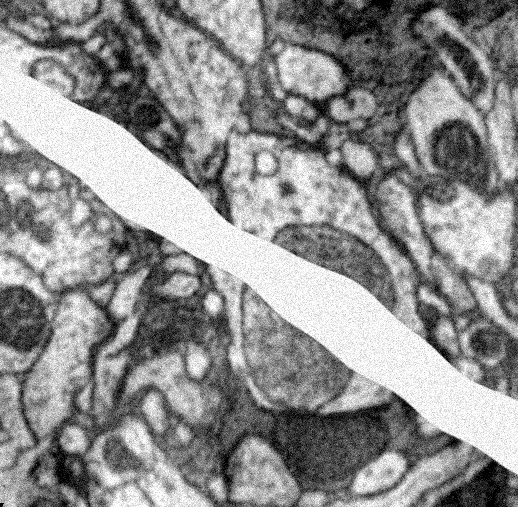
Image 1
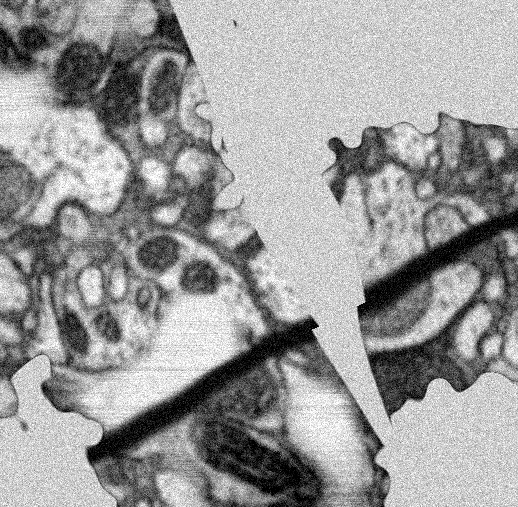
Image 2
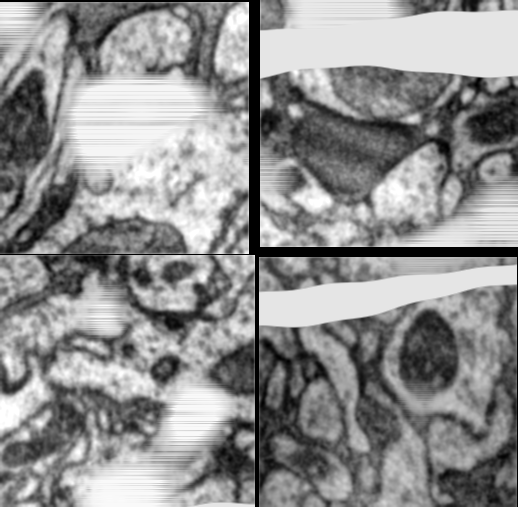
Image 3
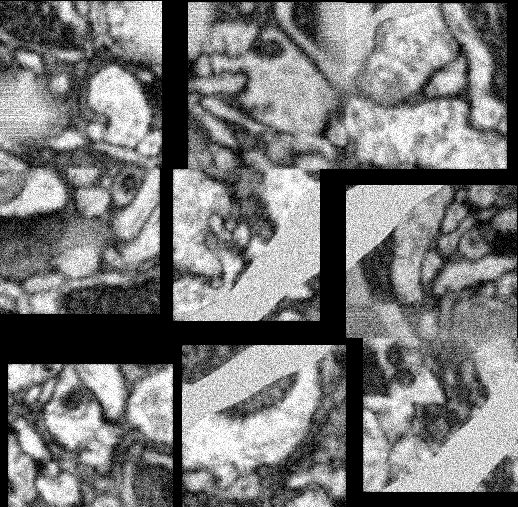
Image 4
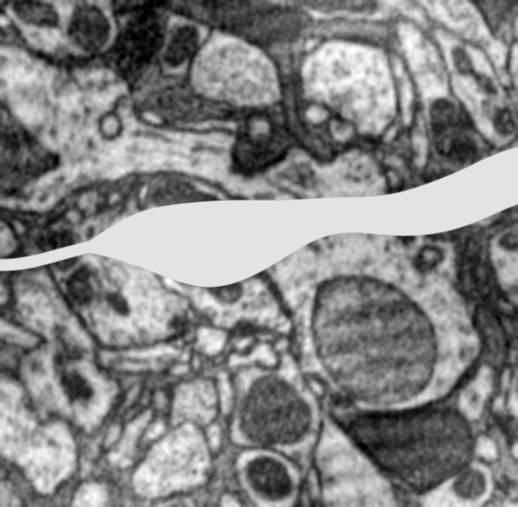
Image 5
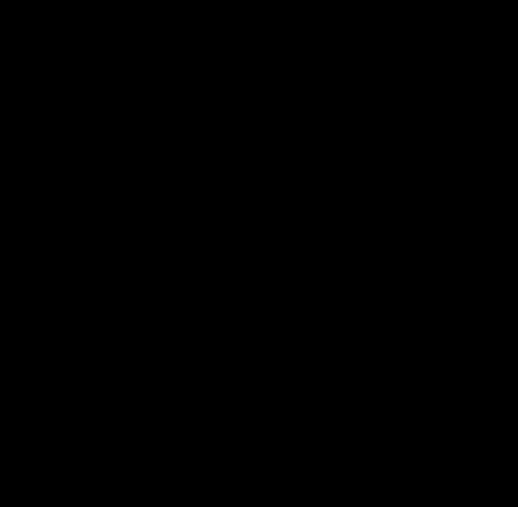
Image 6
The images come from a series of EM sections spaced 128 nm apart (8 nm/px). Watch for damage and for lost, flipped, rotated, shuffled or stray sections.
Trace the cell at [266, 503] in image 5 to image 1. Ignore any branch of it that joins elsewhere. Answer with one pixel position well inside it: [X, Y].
[183, 433]

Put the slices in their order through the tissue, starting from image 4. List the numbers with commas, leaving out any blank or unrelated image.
4, 1, 3, 5, 2

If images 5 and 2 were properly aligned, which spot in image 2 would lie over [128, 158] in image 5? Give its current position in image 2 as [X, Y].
[120, 198]

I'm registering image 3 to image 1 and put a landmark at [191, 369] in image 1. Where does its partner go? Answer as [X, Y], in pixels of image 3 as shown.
[500, 107]

